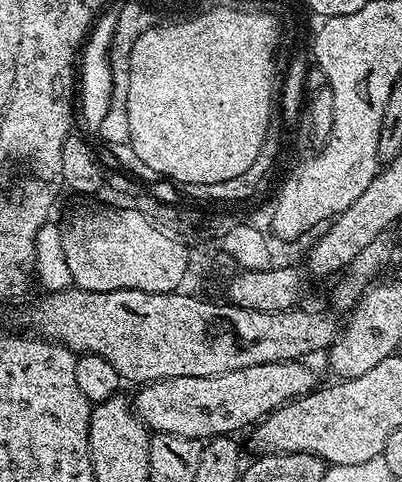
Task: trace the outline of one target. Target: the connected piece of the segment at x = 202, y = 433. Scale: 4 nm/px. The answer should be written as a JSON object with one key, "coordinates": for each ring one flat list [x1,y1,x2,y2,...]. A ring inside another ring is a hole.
{"coordinates":[[298,360,246,366,230,374,214,377,172,377,143,385,134,396,140,421,153,433,178,434,182,438,207,441,217,436,232,436,253,425,284,404,315,392,316,372]]}

